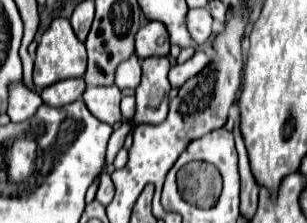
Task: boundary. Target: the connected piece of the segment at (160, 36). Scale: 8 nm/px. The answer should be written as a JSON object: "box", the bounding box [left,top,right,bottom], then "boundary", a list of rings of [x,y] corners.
{"box":[135,21,169,59],"boundary":[[[149,21],[145,27],[137,31],[135,37],[135,53],[145,59],[153,55],[169,55],[169,37],[167,29],[163,29],[163,23],[159,21]]]}

